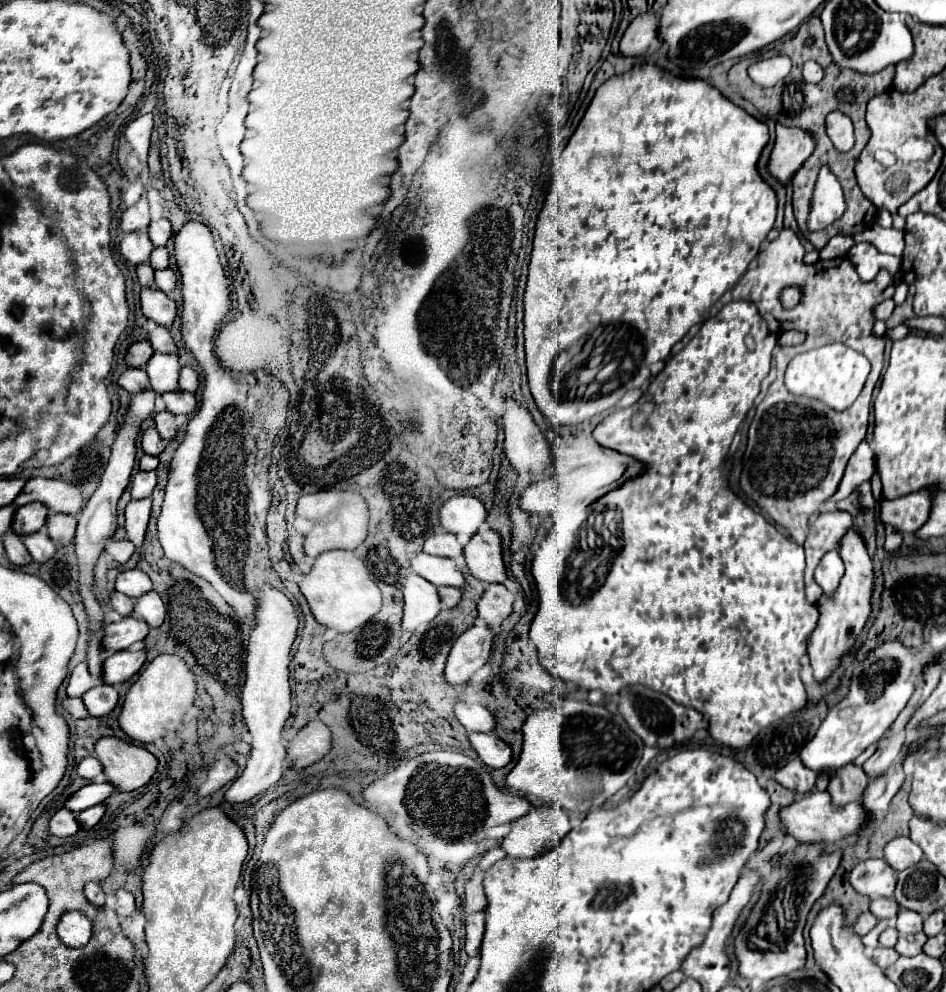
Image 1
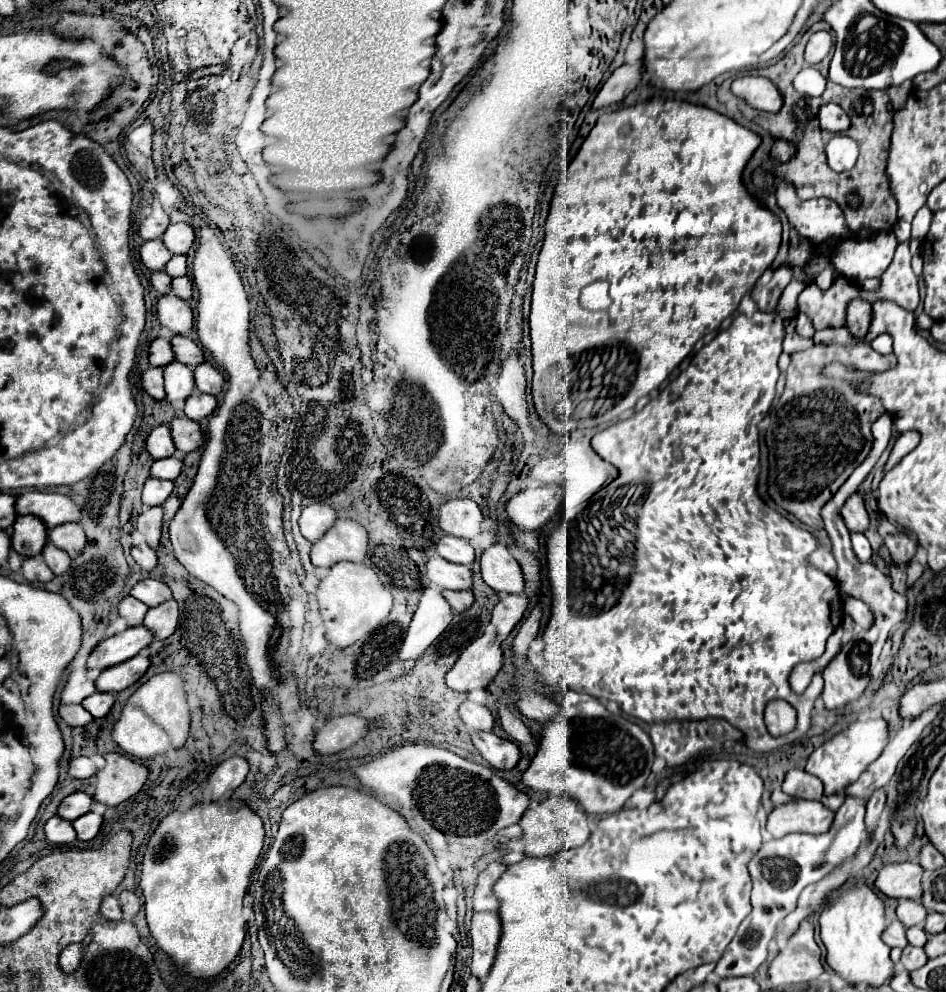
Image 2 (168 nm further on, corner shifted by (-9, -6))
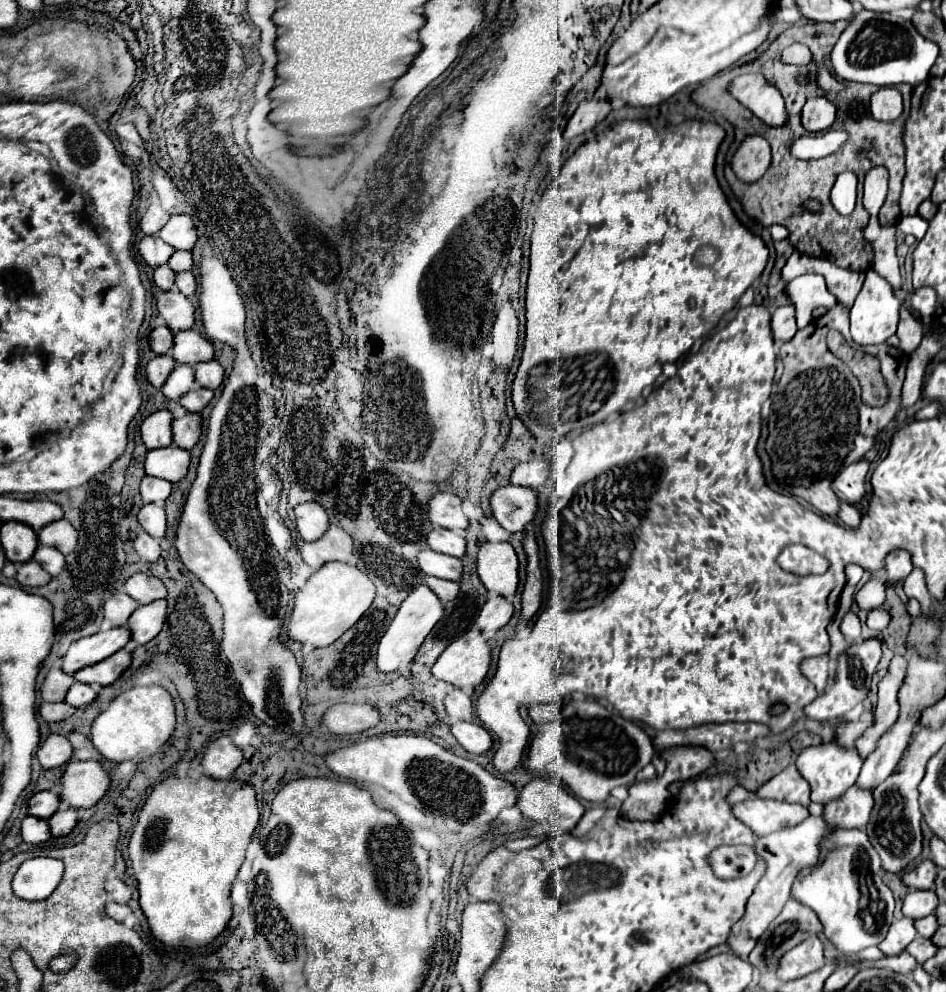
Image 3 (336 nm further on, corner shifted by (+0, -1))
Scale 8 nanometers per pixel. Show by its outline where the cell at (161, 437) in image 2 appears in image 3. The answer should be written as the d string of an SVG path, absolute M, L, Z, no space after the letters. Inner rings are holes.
M167 409L157 411L143 421L141 437L143 437L143 443L147 449L161 449L161 447L171 445L171 441L173 441L171 439L171 421L173 421L173 415Z

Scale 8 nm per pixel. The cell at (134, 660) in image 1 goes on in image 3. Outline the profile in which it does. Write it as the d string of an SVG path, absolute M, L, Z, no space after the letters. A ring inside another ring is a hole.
M117 651L115 655L111 655L111 659L105 659L103 663L97 663L95 667L85 667L83 671L75 673L75 679L81 683L89 683L89 685L97 685L97 687L105 687L115 683L131 665L133 657L129 651Z

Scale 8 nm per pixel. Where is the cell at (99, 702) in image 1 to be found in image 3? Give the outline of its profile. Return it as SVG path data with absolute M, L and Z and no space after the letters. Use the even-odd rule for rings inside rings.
M75 683L65 697L65 701L73 707L87 707L95 699L97 699L97 691L91 685L83 685L83 683Z

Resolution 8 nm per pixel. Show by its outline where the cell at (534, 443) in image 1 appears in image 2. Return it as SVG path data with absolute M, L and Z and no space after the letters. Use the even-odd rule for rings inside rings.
M510 352L502 362L502 368L496 380L496 392L506 414L522 428L524 438L532 440L532 428L528 422L528 404L526 404L524 362L520 354Z

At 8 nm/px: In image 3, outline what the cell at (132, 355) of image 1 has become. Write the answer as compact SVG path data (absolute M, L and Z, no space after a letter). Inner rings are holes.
M157 327L151 331L149 335L149 343L151 343L151 351L155 355L165 355L171 347L173 347L173 335L169 331L169 327Z

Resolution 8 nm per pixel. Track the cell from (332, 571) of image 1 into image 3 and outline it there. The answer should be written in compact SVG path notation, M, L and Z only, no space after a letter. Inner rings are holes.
M339 561L325 563L319 571L315 571L309 577L305 591L299 591L295 595L295 609L287 625L289 637L301 643L311 643L315 647L331 645L347 629L351 629L361 619L361 615L371 607L375 591L377 589L373 581L357 567Z

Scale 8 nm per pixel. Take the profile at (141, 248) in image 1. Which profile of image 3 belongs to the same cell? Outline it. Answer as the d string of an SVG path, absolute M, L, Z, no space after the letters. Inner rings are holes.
M155 235L143 237L137 247L139 247L139 253L141 253L141 257L145 259L145 263L151 265L151 267L165 265L167 259L169 259L171 253L173 253L173 247L167 245L167 243L163 243L163 241L161 241L159 237L155 237Z

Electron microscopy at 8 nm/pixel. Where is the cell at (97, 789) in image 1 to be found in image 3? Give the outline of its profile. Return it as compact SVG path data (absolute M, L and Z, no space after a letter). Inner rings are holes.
M41 791L29 799L29 813L39 819L49 819L59 809L59 793L57 791ZM45 813L45 815L39 815Z

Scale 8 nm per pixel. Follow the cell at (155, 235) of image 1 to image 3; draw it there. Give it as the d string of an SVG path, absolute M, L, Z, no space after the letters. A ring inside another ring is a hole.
M173 215L157 235L171 247L185 251L191 251L197 241L197 229L189 215Z

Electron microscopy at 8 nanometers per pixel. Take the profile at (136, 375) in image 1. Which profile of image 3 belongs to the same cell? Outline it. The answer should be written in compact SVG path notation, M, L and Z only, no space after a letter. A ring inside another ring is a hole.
M157 355L153 361L149 361L147 363L147 367L145 367L145 371L147 371L147 381L153 385L153 387L161 387L165 381L167 381L167 377L169 377L169 373L173 371L173 367L175 367L175 359L171 359L169 355Z

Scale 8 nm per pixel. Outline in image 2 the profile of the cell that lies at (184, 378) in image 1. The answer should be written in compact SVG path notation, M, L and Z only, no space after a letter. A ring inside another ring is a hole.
M200 364L196 366L194 370L194 376L196 376L196 388L204 394L212 394L212 396L218 396L224 388L224 374L214 368L212 364Z

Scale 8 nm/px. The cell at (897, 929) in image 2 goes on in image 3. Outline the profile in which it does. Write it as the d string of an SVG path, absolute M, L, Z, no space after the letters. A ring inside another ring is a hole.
M907 917L897 919L891 925L885 941L879 943L879 949L885 955L897 955L897 953L901 953L915 939L915 935L917 935L917 931L913 927L913 919L907 919Z

